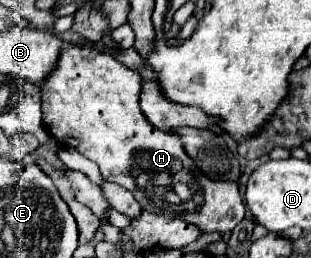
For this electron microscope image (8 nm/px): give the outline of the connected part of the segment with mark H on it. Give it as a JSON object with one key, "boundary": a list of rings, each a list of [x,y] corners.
{"boundary":[[[66,45],[60,51],[54,71],[42,79],[42,113],[44,113],[44,129],[60,147],[74,147],[90,161],[98,163],[100,173],[106,181],[116,181],[120,187],[128,189],[144,211],[156,215],[176,215],[194,223],[202,229],[202,233],[212,231],[232,231],[246,213],[242,197],[238,193],[238,183],[234,181],[212,181],[204,177],[194,161],[186,155],[182,141],[176,133],[160,131],[146,121],[140,111],[140,89],[142,79],[140,73],[128,69],[124,63],[114,59],[112,55],[98,51],[94,45]]]}

